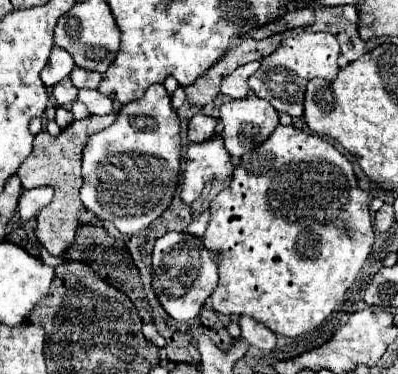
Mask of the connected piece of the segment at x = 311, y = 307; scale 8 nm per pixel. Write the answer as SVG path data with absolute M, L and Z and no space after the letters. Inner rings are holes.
M278 125L274 129L274 133L260 147L256 147L254 151L246 153L240 159L240 163L234 169L230 185L226 189L222 189L212 199L210 213L212 213L212 217L210 217L210 223L208 223L208 229L202 237L202 241L208 245L208 249L220 251L224 255L220 259L220 267L218 267L218 273L220 273L218 287L210 295L212 309L218 311L218 313L224 313L224 315L254 317L256 321L264 323L274 333L288 335L288 337L298 337L298 335L304 335L304 333L316 329L344 301L346 291L354 283L358 271L362 269L362 265L364 265L364 261L370 255L372 245L374 245L374 229L372 229L372 217L370 217L370 197L368 197L366 191L362 191L358 187L352 163L326 139L322 139L318 135L312 135L312 133L304 133L302 129L296 129L292 125Z

